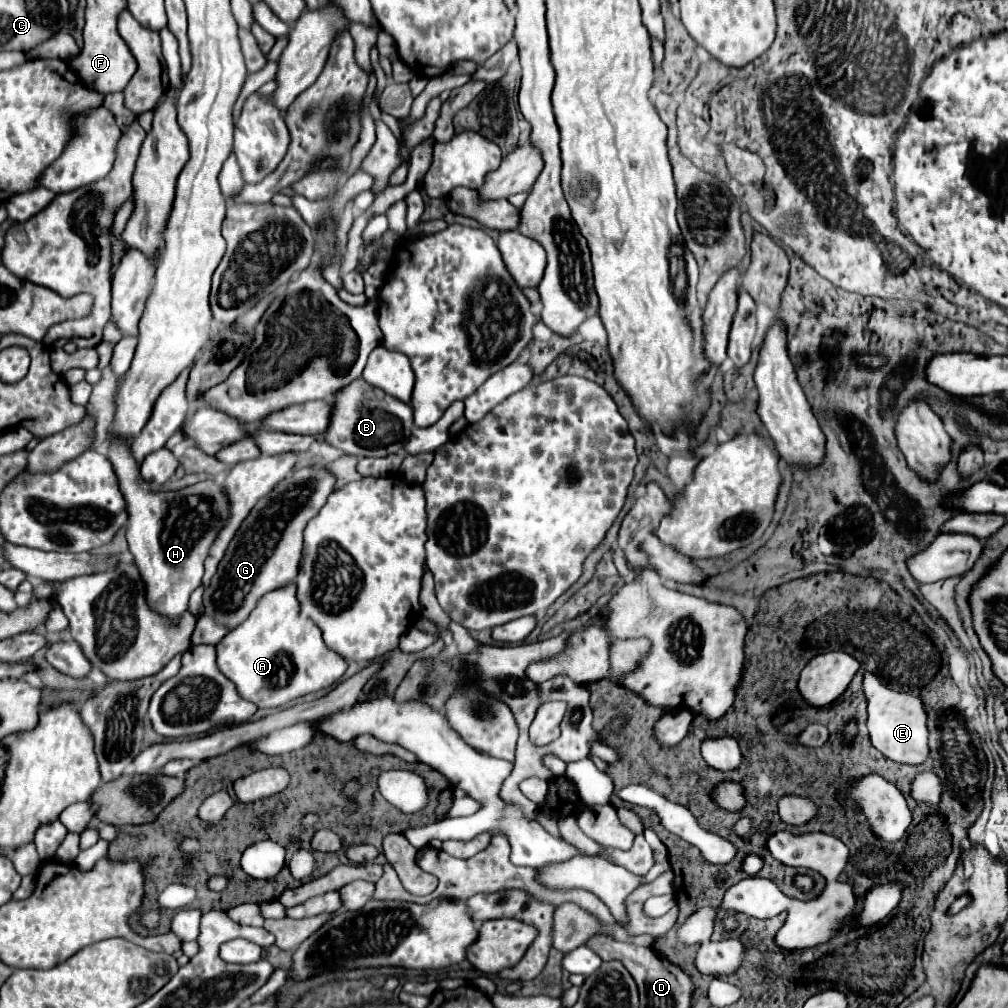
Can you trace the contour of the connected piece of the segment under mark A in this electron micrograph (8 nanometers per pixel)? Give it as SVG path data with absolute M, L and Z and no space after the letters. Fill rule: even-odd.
M294 584L266 594L242 626L216 644L216 664L236 684L238 694L258 708L276 708L298 696L330 688L348 668L336 652L324 646L320 628L310 618L300 616Z

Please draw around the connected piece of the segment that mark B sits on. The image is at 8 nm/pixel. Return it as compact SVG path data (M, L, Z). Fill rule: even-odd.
M358 378L356 382L346 386L342 392L338 392L334 400L332 422L326 432L326 442L358 458L390 456L400 452L406 446L412 434L412 428L414 428L412 408L406 402L394 396L388 396L380 388L374 388L362 382L362 378Z

